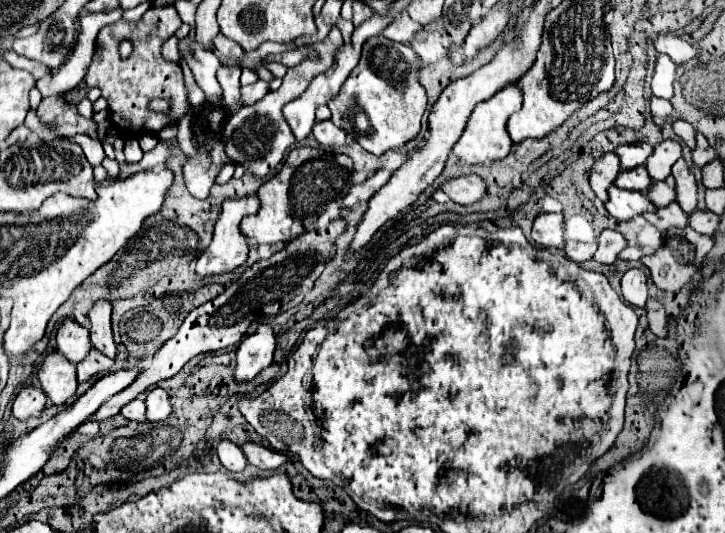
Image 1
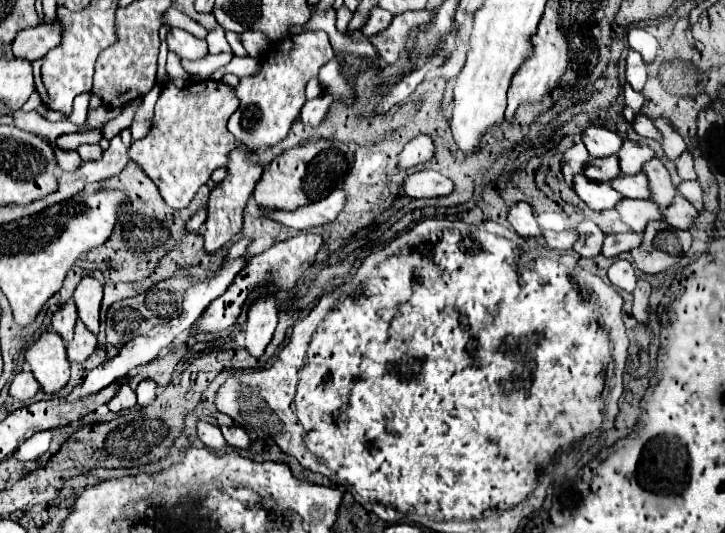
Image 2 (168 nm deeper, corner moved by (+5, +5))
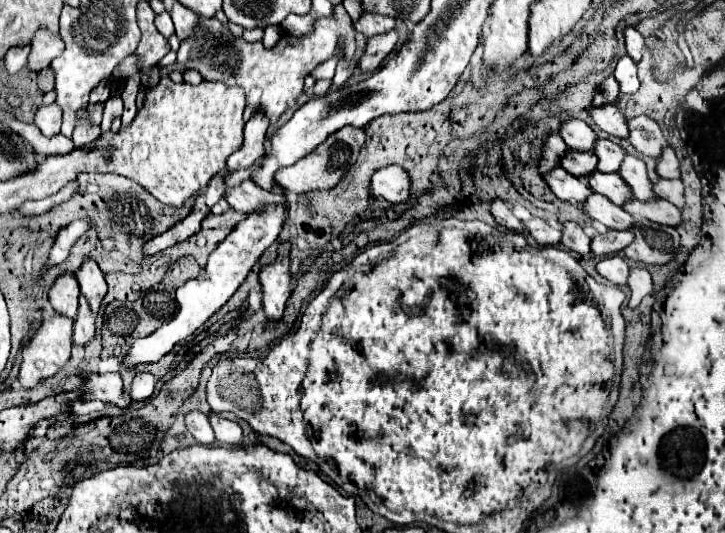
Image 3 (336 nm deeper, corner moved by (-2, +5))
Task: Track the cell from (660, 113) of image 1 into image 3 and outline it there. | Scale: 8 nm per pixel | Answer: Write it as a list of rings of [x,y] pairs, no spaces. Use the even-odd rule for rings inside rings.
[[[609,76],[605,82],[603,82],[603,90],[595,96],[595,104],[597,106],[605,106],[605,104],[617,104],[621,98],[621,90],[619,90],[619,82]]]

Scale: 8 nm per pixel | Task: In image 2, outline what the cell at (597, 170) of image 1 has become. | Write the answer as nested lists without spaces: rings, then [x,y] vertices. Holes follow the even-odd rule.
[[[574,142],[572,148],[568,148],[564,152],[564,158],[562,158],[562,164],[560,164],[560,172],[562,176],[574,176],[574,174],[580,174],[582,172],[582,164],[588,160],[588,152],[584,150],[584,144]]]

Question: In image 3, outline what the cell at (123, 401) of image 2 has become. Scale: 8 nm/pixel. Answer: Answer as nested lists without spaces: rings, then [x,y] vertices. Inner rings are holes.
[[[89,374],[85,382],[85,400],[101,400],[119,406],[121,410],[131,406],[131,396],[123,392],[121,374]]]

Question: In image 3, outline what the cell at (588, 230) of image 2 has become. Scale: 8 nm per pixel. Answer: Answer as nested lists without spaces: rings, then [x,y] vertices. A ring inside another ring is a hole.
[[[575,222],[563,224],[563,240],[561,246],[577,252],[577,254],[589,254],[591,252],[591,236]]]

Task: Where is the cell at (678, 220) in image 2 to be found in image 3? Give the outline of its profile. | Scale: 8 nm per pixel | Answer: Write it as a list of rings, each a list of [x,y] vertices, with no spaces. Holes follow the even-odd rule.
[[[633,200],[633,202],[627,202],[623,208],[627,208],[627,212],[631,212],[637,218],[647,218],[665,226],[677,226],[683,220],[681,210],[667,200],[655,200],[655,202]]]

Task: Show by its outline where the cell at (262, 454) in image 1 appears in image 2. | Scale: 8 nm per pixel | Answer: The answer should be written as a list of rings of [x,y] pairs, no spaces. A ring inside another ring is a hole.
[[[222,426],[220,430],[222,430],[222,436],[224,436],[228,446],[238,448],[238,450],[250,446],[250,438],[248,438],[244,428],[240,428],[240,426]]]

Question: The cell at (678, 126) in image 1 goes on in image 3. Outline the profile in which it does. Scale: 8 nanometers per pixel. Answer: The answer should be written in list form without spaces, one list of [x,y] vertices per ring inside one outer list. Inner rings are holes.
[[[601,106],[601,108],[595,108],[593,110],[593,122],[597,128],[613,134],[613,136],[619,136],[619,138],[627,138],[629,136],[629,122],[627,122],[627,116],[615,108],[615,106]]]

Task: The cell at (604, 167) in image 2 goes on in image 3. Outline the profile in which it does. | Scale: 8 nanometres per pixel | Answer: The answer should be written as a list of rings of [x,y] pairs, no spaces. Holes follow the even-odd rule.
[[[569,150],[567,156],[561,160],[561,168],[571,172],[573,176],[589,176],[597,170],[599,158],[591,152],[575,152]]]

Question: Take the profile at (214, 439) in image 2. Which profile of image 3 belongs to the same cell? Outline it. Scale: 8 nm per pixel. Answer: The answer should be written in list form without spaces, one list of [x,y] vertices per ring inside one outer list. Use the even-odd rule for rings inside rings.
[[[197,410],[189,412],[185,416],[185,424],[187,424],[189,432],[193,434],[193,438],[199,444],[205,444],[207,446],[207,444],[213,444],[215,442],[215,432],[213,432],[213,428],[209,424],[209,418],[203,412],[197,412]]]

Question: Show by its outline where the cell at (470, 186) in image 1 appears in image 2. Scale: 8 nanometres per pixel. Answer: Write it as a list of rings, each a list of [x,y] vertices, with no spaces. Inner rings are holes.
[[[422,170],[406,176],[400,190],[404,196],[410,196],[410,198],[448,196],[452,192],[452,180],[444,178],[434,170]]]

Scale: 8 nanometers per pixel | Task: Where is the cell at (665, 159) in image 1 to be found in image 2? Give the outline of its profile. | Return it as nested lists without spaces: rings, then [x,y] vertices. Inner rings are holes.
[[[624,140],[622,148],[616,156],[620,160],[620,174],[638,174],[642,170],[644,162],[654,158],[654,152],[644,144]]]

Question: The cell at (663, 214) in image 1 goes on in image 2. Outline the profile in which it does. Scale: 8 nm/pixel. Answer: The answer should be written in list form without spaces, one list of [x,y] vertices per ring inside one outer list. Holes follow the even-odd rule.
[[[624,198],[620,200],[620,204],[616,204],[616,212],[618,212],[620,222],[624,222],[634,232],[642,232],[648,222],[662,218],[658,204],[654,204],[652,200],[626,200]]]

